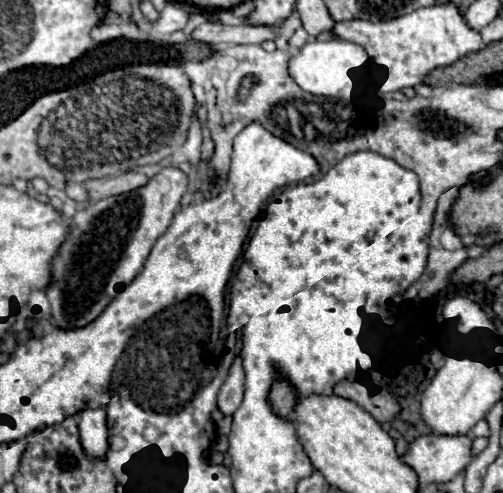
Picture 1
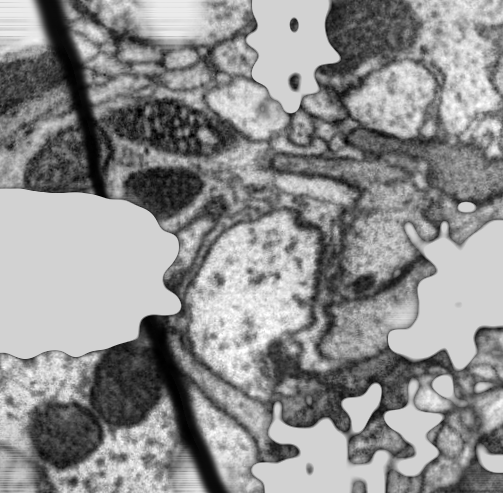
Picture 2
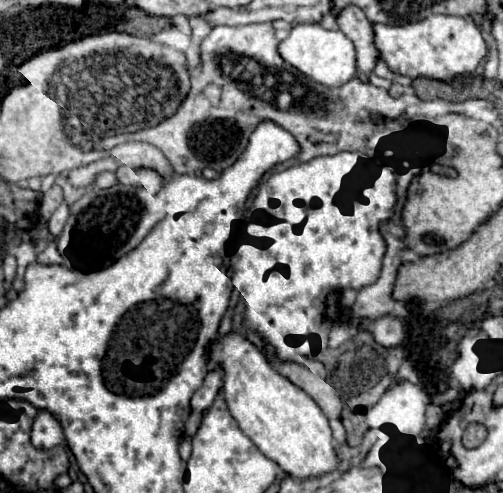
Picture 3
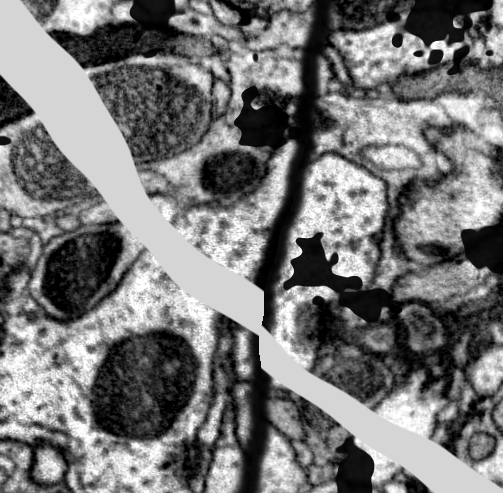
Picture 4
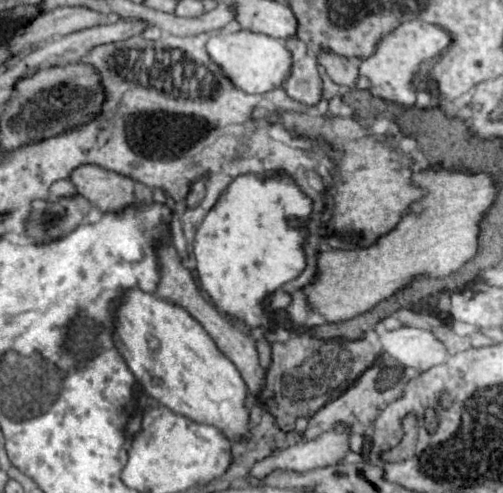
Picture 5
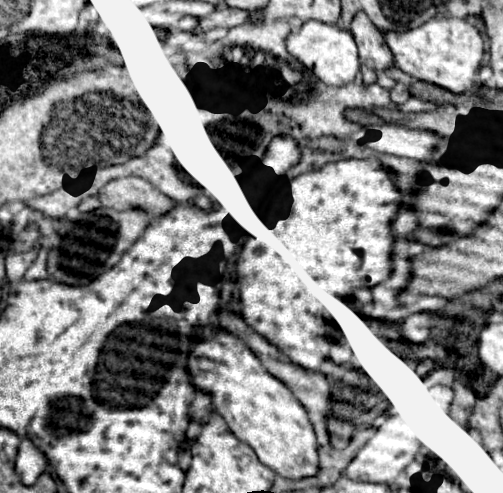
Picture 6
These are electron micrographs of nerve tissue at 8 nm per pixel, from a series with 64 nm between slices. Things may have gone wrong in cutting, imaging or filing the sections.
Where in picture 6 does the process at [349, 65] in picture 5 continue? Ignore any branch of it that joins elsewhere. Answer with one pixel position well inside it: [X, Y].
[372, 47]

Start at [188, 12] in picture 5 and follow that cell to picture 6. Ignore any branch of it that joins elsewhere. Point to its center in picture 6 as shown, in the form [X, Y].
[251, 0]

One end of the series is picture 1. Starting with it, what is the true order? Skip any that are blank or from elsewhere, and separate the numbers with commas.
1, 4, 3, 6, 2, 5

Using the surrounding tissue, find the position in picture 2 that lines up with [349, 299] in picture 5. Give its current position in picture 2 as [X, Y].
[347, 346]

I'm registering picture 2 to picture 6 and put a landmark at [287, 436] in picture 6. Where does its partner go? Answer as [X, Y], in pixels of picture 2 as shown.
[243, 469]

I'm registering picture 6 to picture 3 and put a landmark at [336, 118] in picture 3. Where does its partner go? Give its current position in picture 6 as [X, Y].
[347, 119]

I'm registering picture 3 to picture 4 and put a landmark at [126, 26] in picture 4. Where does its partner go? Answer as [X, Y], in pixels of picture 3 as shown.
[111, 5]

